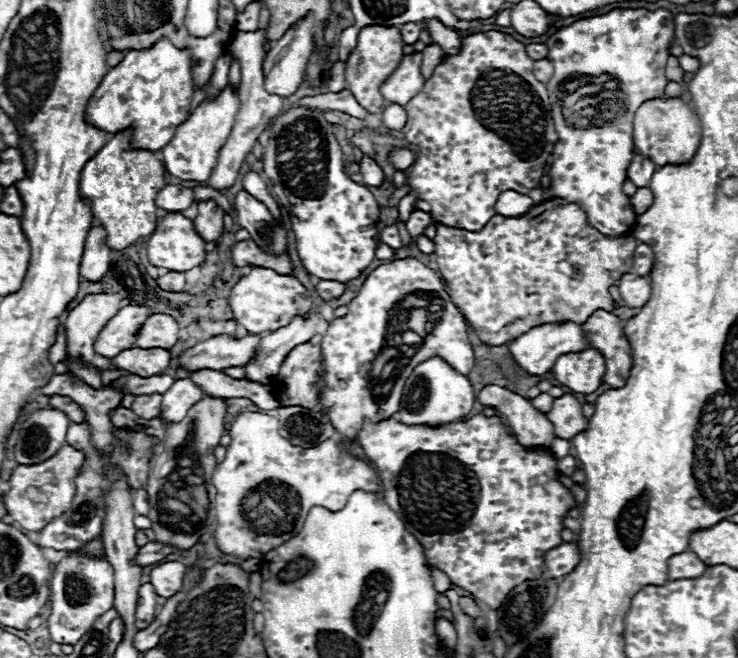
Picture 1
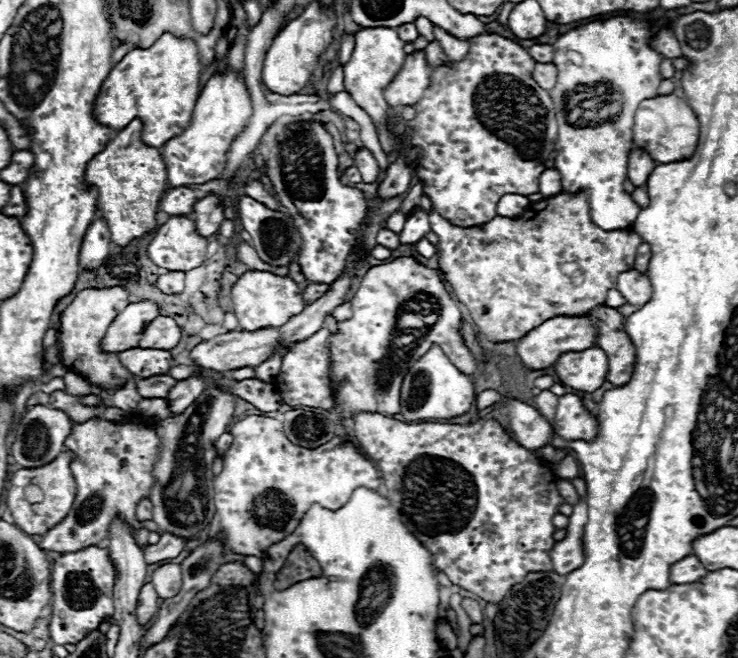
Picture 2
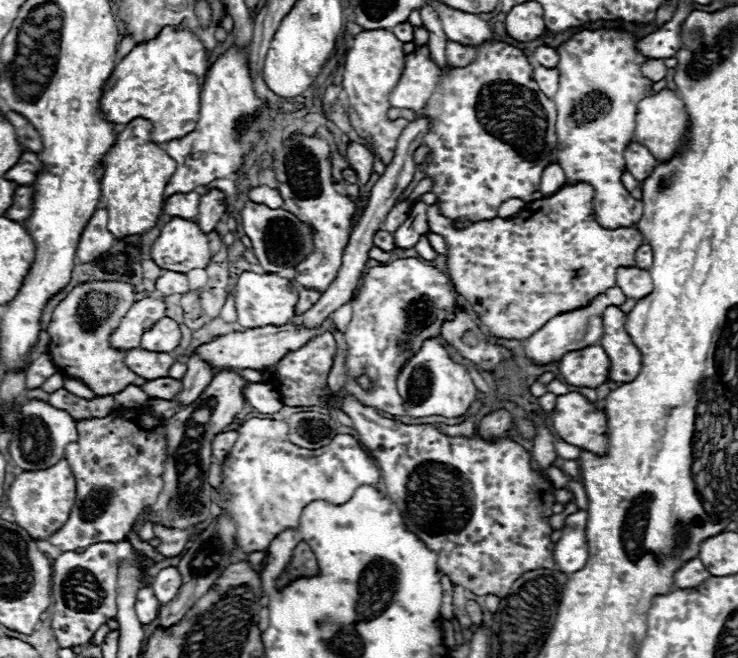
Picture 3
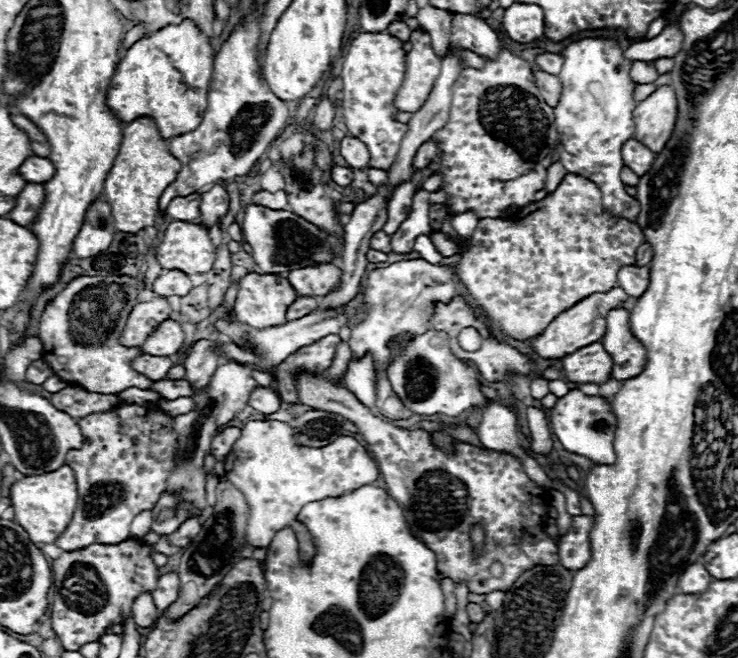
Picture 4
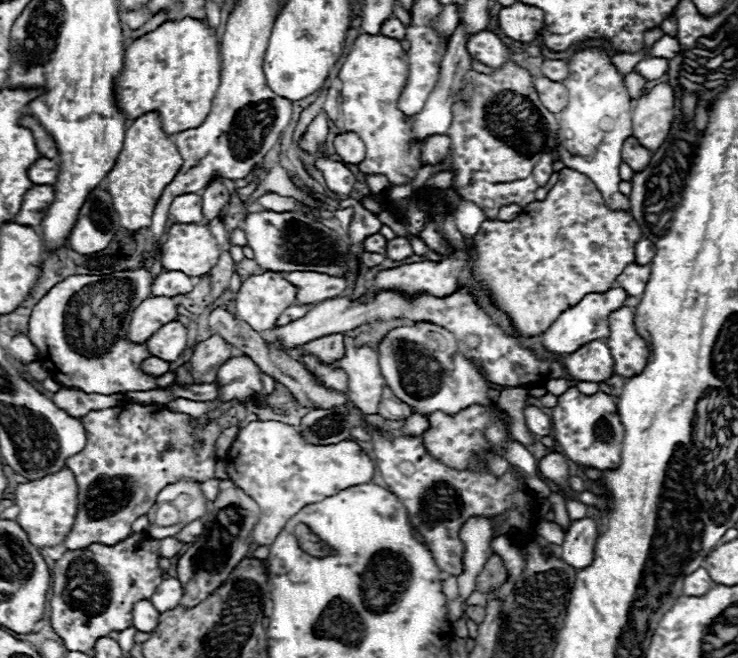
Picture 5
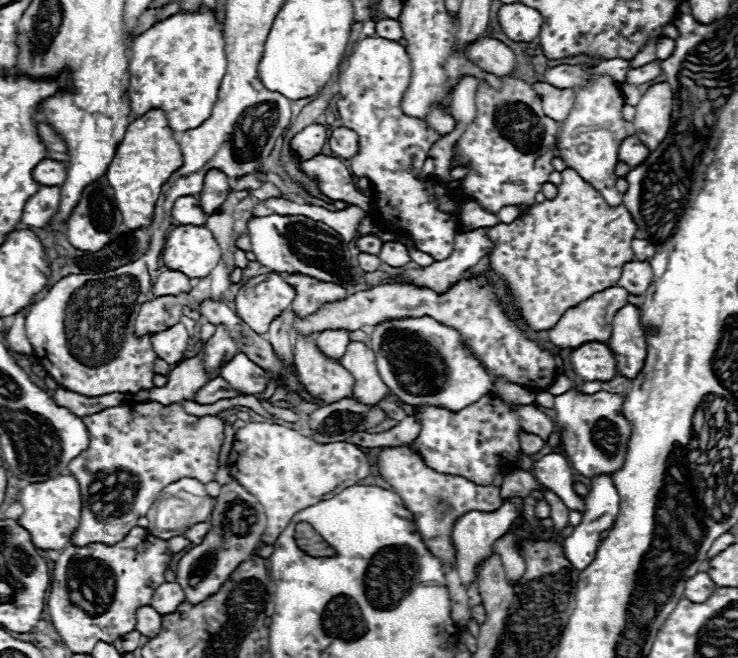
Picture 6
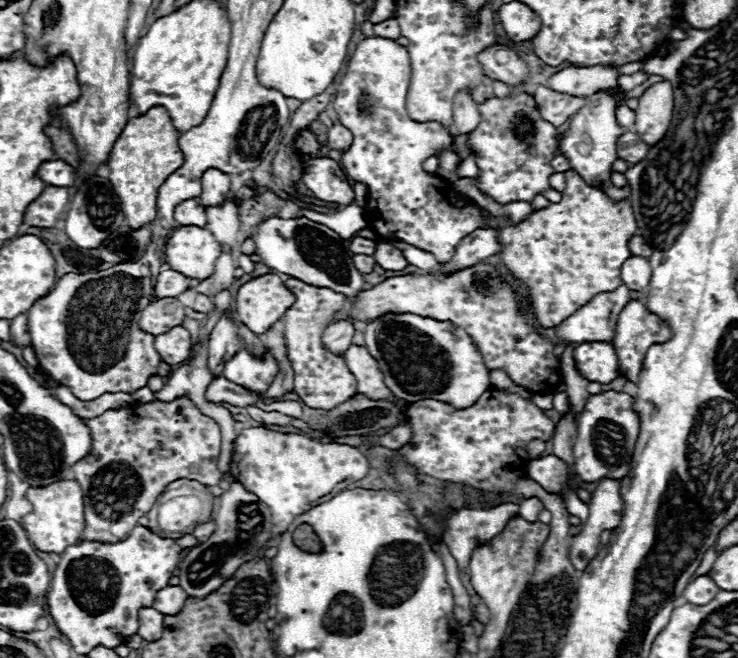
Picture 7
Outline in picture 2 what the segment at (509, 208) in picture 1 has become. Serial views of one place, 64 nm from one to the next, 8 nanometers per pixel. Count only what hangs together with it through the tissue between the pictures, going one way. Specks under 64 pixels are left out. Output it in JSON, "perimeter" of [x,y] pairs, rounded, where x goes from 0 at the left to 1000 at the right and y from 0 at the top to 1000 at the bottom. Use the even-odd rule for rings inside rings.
{"perimeter":[[[688,295],[688,298],[680,298],[678,301],[678,310],[672,313],[672,322],[678,328],[686,328],[686,331],[696,331],[702,325],[707,325],[713,316],[715,316],[718,304],[713,298],[699,298],[699,295]]]}

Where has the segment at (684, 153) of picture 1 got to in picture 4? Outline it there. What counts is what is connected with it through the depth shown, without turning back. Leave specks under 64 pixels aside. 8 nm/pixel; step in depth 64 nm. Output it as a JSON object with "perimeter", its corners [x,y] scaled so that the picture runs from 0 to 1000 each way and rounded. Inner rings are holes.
{"perimeter":[[[892,131],[859,164],[859,210],[886,234],[897,231],[916,188],[916,143],[911,131]]]}

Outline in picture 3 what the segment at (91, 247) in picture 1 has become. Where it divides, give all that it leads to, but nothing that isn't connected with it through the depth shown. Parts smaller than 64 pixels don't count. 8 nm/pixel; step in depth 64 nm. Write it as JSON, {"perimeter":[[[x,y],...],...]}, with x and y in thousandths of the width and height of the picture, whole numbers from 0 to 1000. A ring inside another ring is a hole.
{"perimeter":[[[130,316],[130,322],[119,334],[108,359],[103,389],[108,398],[125,398],[136,386],[141,386],[152,374],[152,368],[154,368],[154,359],[146,350],[146,322],[144,316]]]}

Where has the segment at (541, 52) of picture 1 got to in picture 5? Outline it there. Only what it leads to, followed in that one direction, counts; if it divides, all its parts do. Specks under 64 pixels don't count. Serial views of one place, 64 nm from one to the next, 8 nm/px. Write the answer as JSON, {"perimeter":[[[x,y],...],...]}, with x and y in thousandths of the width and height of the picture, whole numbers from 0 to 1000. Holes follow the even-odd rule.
{"perimeter":[[[743,91],[734,97],[734,112],[748,125],[764,125],[772,112],[770,97],[764,91]]]}

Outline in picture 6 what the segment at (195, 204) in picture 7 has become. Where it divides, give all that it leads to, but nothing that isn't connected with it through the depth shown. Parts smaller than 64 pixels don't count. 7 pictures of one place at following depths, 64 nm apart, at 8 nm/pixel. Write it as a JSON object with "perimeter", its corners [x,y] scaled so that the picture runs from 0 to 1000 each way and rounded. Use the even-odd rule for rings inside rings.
{"perimeter":[[[247,298],[244,304],[238,304],[236,316],[233,316],[233,331],[252,343],[276,343],[279,340],[279,322],[271,313],[271,304],[266,298]]]}

